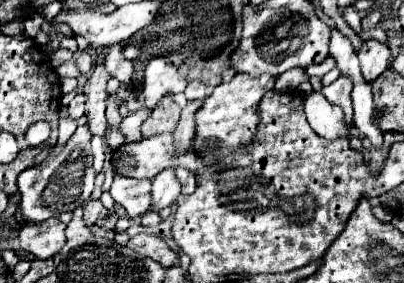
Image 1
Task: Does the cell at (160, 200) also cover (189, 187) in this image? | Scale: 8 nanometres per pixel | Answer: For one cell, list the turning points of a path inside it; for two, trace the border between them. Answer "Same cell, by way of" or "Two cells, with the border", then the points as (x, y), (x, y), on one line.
Two cells, with the border (175, 169), (180, 184), (182, 185), (182, 194)

